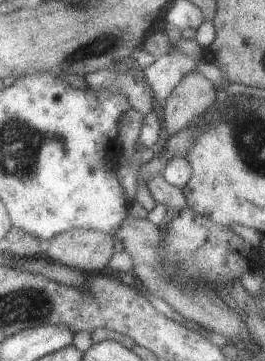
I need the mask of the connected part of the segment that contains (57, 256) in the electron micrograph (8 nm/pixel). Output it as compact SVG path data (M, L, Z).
M68 230L49 239L45 256L89 275L108 266L116 252L114 241L111 234L100 230Z

